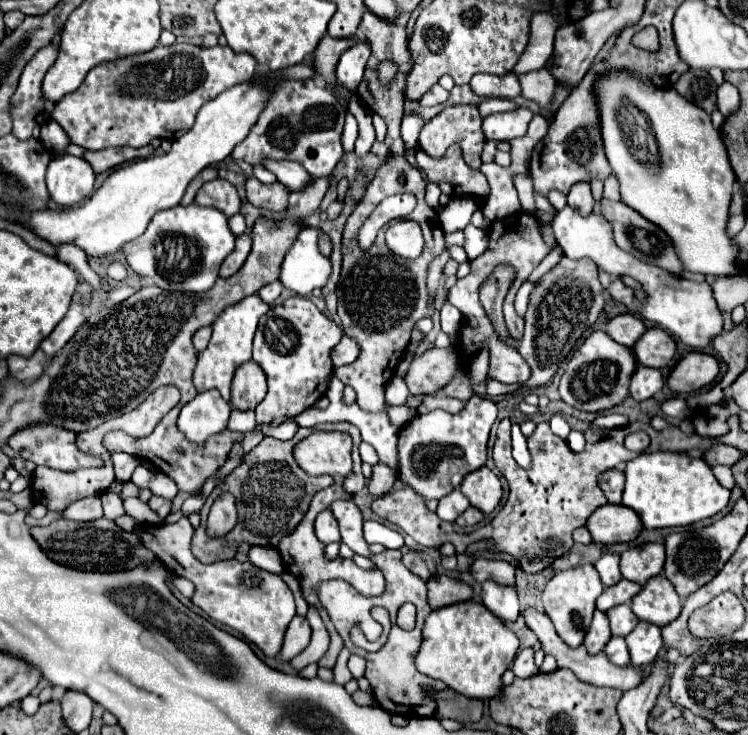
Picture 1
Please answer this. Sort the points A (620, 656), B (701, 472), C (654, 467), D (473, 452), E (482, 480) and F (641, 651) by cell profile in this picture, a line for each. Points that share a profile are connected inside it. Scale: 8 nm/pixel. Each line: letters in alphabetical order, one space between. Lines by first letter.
A
B C
D
E
F

